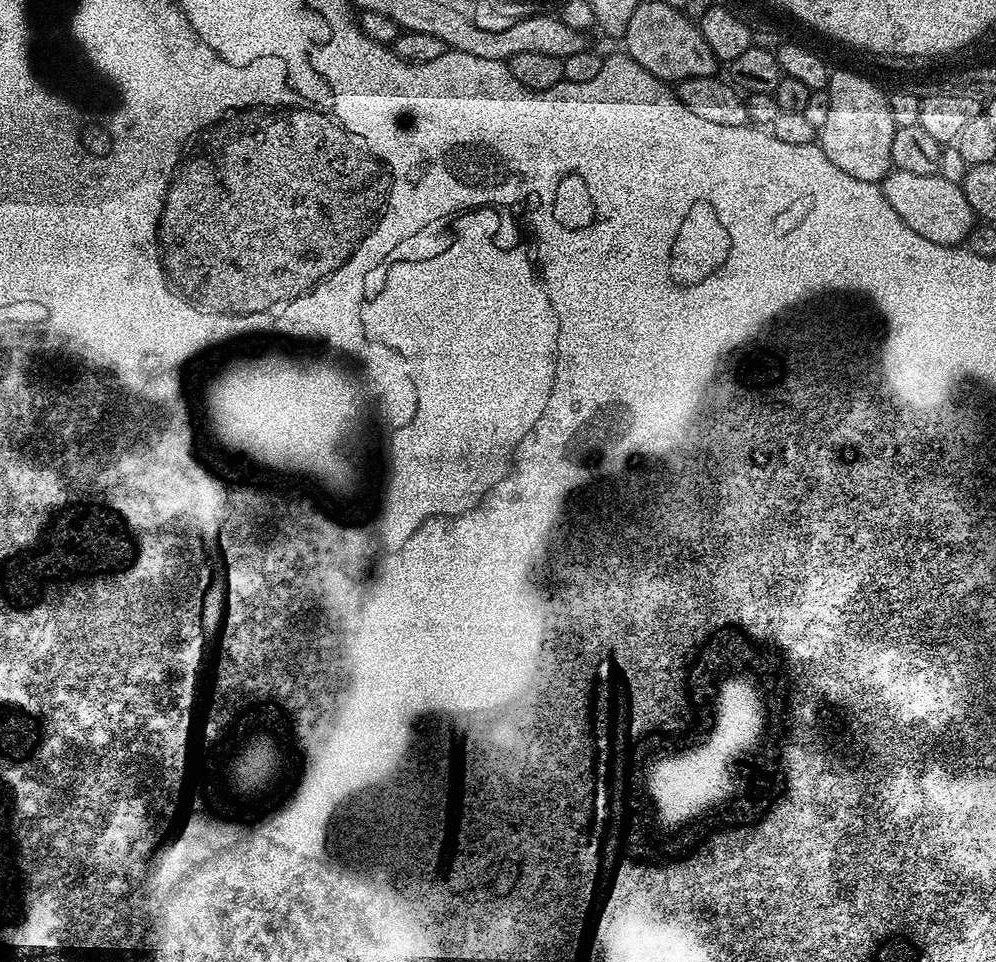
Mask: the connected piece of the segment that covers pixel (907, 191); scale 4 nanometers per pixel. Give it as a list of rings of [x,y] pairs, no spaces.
[[[893,170],[882,181],[882,195],[888,205],[894,206],[896,219],[901,220],[912,235],[926,238],[929,244],[941,244],[944,249],[963,245],[978,220],[970,202],[966,202],[963,187],[946,182],[939,174],[919,176]]]

